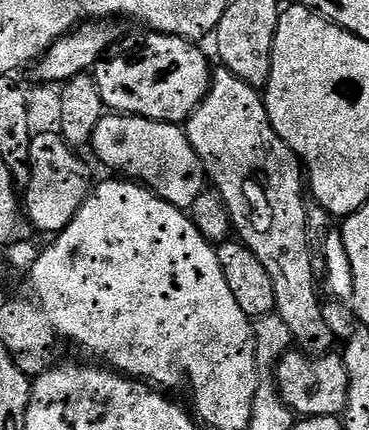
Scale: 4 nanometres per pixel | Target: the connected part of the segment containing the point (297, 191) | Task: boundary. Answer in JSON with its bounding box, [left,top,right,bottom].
[185,68,333,355]

